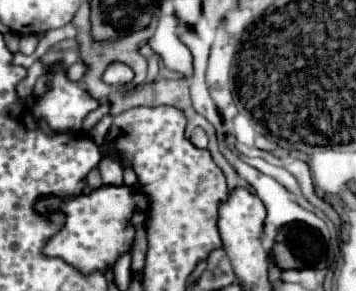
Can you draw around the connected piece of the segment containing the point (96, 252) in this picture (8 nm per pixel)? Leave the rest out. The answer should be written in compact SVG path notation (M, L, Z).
M141 183L133 185L101 185L89 195L45 195L33 203L33 211L41 217L49 217L49 213L63 213L65 223L59 233L55 233L43 247L45 257L59 257L71 267L75 267L83 275L91 275L93 271L113 269L117 259L131 251L135 239L133 215L147 213L151 207L151 199L143 193Z

